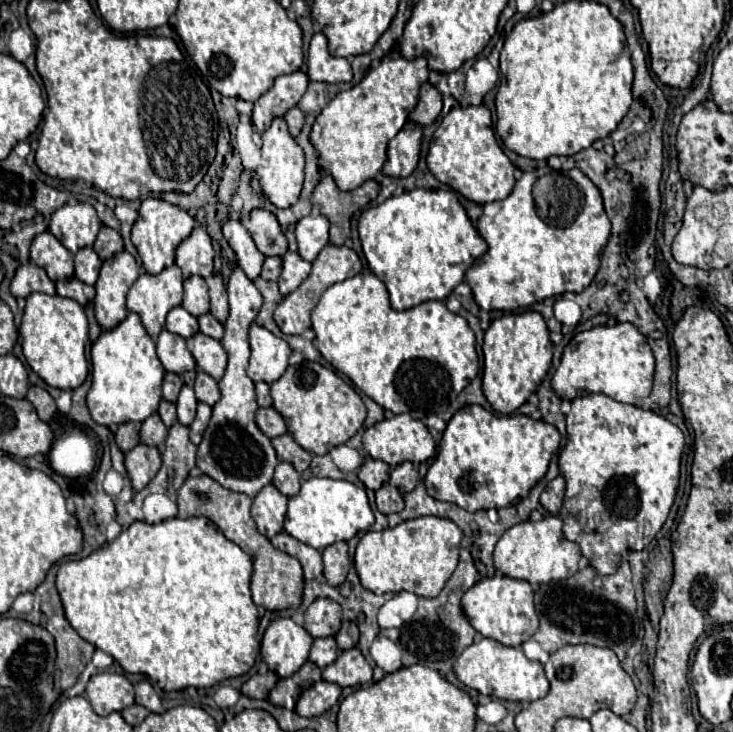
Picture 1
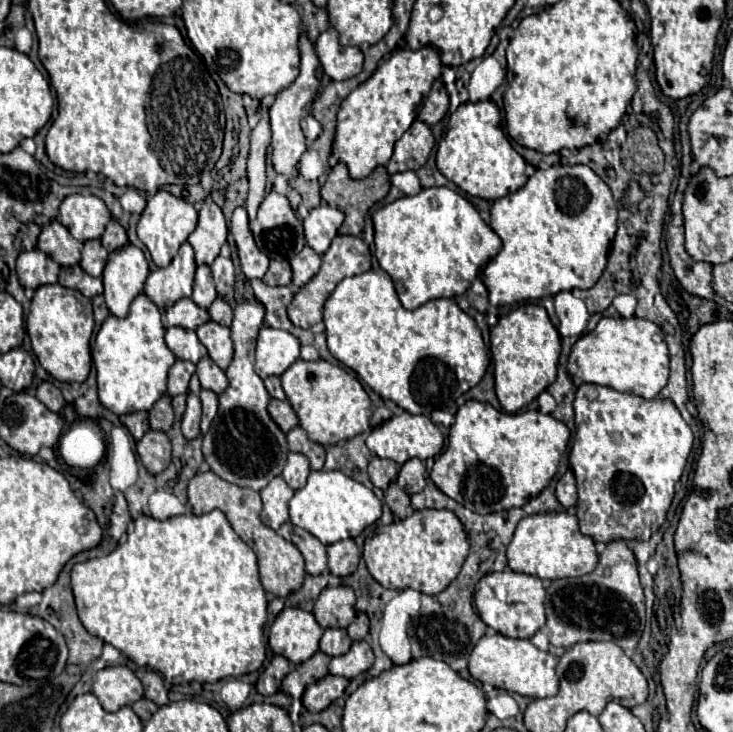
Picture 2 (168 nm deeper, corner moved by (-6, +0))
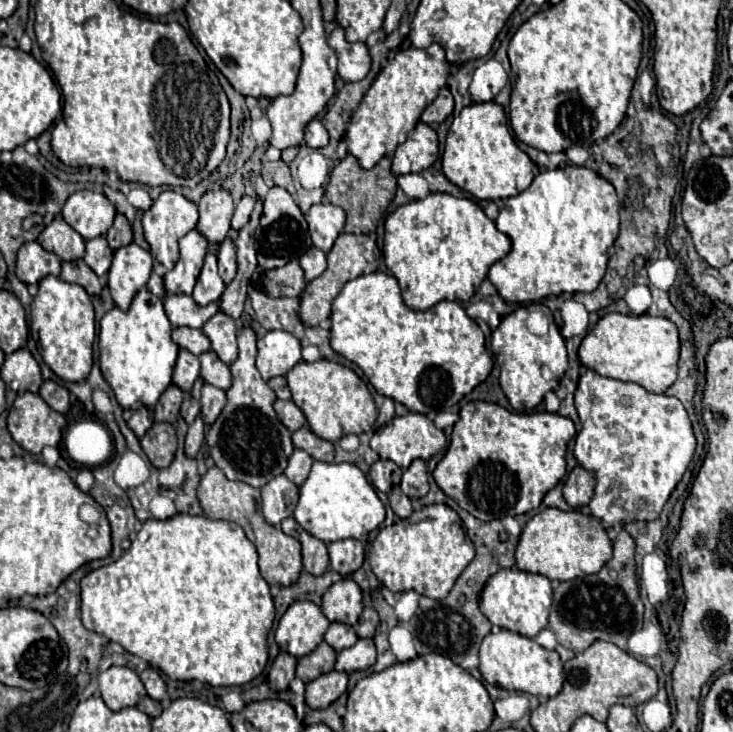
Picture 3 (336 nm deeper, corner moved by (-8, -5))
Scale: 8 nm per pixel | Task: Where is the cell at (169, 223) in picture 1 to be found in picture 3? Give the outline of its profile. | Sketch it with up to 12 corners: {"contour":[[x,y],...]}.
{"contour":[[162,191],[144,213],[150,253],[166,269],[178,239],[196,227],[198,207]]}

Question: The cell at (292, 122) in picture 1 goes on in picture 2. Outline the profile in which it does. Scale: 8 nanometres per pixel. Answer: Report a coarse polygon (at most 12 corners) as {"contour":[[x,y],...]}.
{"contour":[[314,116],[302,120],[302,132],[312,142],[322,126]]}

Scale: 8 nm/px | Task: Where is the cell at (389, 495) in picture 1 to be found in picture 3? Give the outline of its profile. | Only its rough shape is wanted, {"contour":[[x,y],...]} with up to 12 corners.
{"contour":[[400,487],[388,493],[392,511],[406,519],[412,513],[410,499]]}

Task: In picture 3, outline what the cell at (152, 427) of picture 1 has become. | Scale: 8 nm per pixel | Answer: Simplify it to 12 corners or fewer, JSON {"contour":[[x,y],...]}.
{"contour":[[170,385],[154,409],[154,421],[176,423],[182,389]]}

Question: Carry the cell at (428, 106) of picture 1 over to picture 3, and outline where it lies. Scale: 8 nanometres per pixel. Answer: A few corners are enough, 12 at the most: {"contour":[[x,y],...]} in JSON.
{"contour":[[448,87],[422,113],[422,121],[438,125],[454,109]]}

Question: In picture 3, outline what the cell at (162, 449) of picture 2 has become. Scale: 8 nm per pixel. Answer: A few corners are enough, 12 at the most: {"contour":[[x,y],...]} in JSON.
{"contour":[[154,423],[140,439],[152,465],[164,469],[176,453],[176,429]]}

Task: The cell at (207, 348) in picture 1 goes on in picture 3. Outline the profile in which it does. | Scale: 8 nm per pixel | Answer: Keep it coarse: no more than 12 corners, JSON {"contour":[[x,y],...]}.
{"contour":[[218,311],[202,331],[224,363],[238,357],[236,321]]}

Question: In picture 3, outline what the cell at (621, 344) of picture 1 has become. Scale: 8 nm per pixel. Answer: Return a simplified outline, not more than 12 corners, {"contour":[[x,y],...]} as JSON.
{"contour":[[606,313],[582,339],[598,375],[664,393],[680,357],[666,317]]}

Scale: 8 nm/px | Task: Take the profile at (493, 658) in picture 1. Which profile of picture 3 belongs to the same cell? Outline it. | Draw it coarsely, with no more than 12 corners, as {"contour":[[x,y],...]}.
{"contour":[[508,629],[490,631],[480,673],[508,691],[554,697],[556,651]]}

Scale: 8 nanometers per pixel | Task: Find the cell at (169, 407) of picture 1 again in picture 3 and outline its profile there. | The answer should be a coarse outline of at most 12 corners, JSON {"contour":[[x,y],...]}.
{"contour":[[186,397],[182,417],[190,425],[200,415],[200,401]]}

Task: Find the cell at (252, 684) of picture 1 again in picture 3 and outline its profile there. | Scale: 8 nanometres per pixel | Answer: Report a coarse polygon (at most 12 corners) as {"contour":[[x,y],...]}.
{"contour":[[280,653],[268,673],[274,691],[288,689],[298,659]]}

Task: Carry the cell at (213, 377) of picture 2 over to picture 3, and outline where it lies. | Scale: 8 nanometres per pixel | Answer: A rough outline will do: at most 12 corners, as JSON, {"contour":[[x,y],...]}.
{"contour":[[214,351],[198,359],[206,383],[228,389],[230,367]]}

